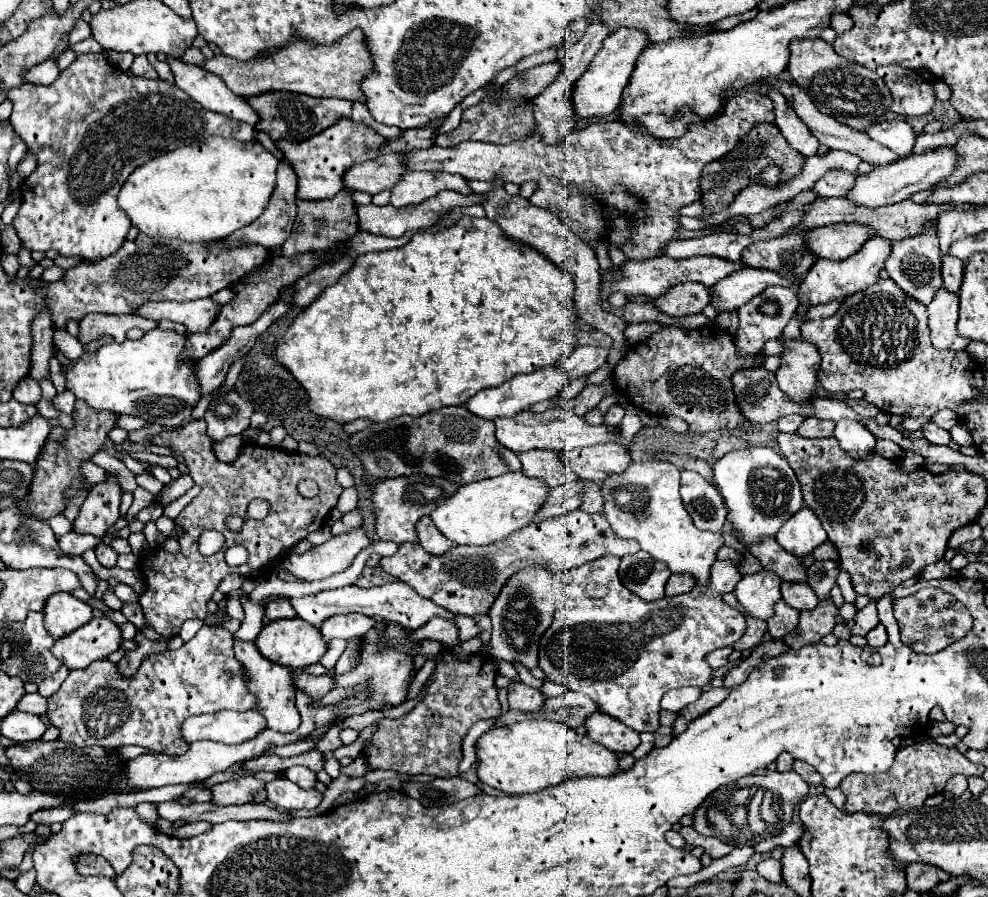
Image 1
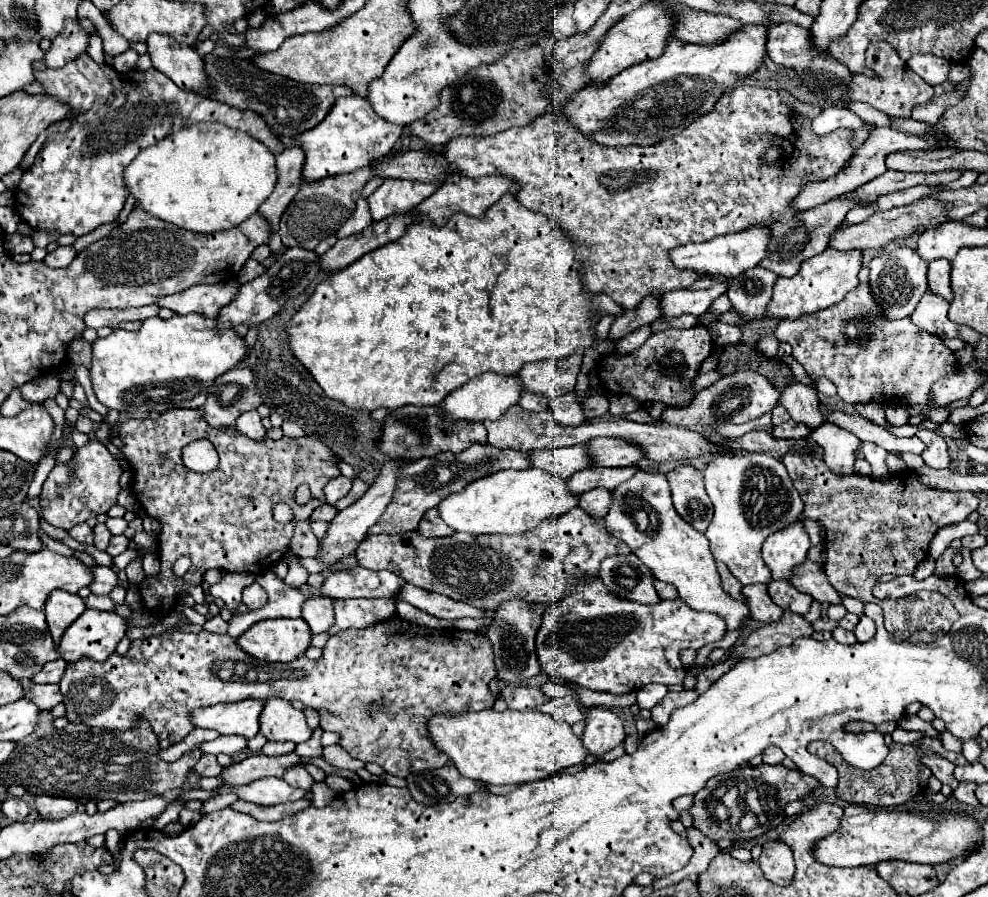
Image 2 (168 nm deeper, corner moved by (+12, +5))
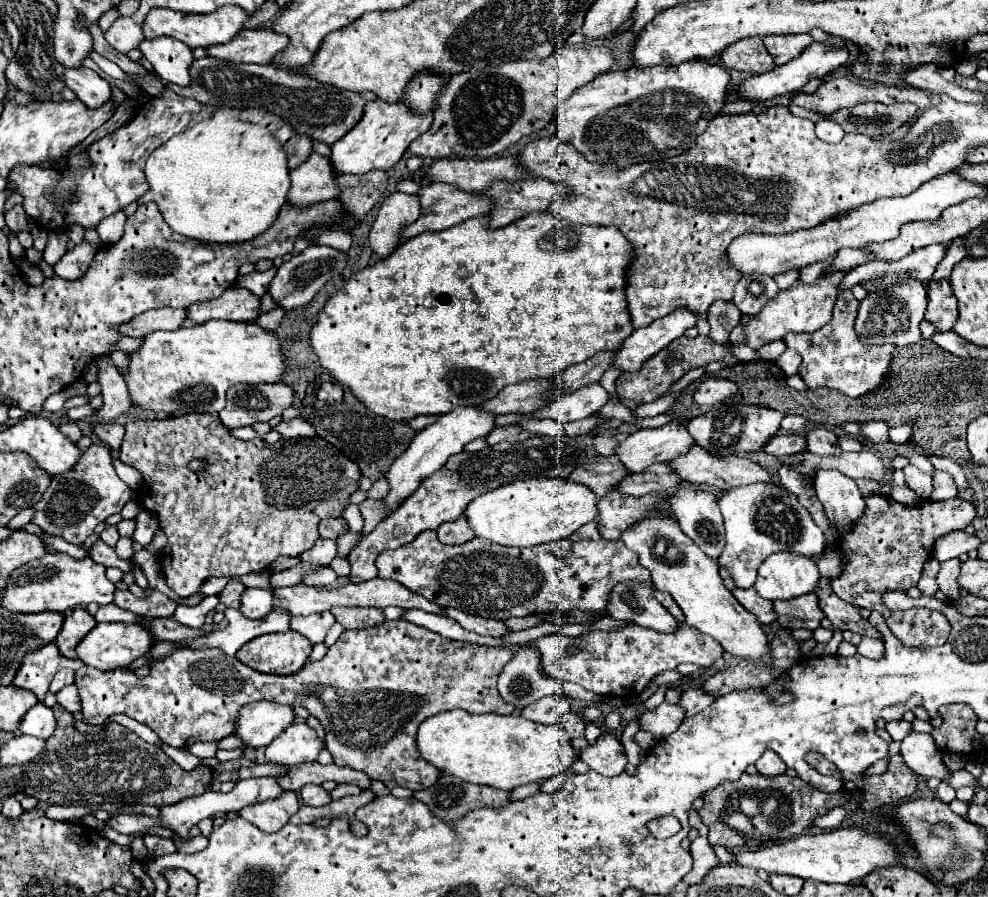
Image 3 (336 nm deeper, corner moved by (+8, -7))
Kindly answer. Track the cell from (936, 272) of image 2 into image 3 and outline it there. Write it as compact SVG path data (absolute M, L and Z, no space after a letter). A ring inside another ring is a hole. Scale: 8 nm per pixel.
M947 279L931 281L927 289L927 311L925 319L937 329L937 331L949 331L953 329L959 313L957 313L957 299L951 291L951 285Z

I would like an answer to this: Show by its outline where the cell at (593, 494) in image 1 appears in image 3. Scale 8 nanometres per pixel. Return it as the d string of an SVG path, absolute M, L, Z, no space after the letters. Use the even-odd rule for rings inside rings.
M613 491L599 499L599 531L605 539L617 541L623 531L647 519L651 513L667 513L671 519L675 519L669 505L669 497L663 493L631 497Z

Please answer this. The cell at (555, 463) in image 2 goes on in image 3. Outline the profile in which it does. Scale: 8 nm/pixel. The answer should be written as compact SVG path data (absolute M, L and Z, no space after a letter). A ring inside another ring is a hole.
M601 457L597 459L597 463L589 463L589 467L577 467L577 471L573 471L573 481L577 483L585 483L591 487L593 493L607 495L611 493L617 483L621 483L629 473L629 469L619 461L619 457Z

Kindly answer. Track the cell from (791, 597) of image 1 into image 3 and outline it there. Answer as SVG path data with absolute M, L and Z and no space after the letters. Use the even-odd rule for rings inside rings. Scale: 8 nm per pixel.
M815 593L801 595L801 597L789 599L789 601L777 601L777 603L773 603L773 611L777 615L777 623L785 629L805 627L805 629L813 631L819 627L821 619L825 617Z

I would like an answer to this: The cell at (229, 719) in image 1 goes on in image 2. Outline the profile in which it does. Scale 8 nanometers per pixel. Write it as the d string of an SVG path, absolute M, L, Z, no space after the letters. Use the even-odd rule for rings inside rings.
M245 699L239 703L217 703L211 707L199 707L189 713L193 727L215 729L221 735L243 735L251 739L259 733L259 713L263 701Z

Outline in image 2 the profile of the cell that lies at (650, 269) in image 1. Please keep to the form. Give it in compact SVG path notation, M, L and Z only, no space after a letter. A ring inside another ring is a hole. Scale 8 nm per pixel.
M751 227L745 229L741 233L733 233L733 235L725 235L719 239L711 239L705 243L687 243L683 247L675 247L673 251L669 251L669 259L677 269L689 269L695 273L709 273L709 275L723 275L723 277L735 277L741 275L743 271L757 267L757 263L761 259L765 259L767 255L767 243L769 243L769 235L771 229L765 227Z

